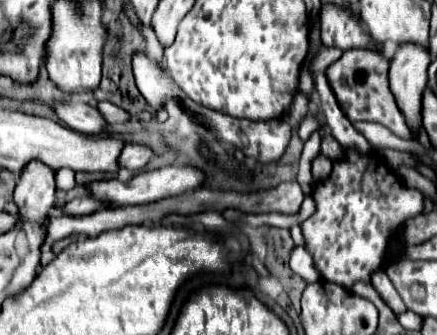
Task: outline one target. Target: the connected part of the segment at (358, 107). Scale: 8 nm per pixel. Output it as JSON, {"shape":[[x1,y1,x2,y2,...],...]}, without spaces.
{"shape":[[350,49,350,51,344,51,338,61,334,61,332,65,326,67,326,77,338,99,342,113,352,123,354,121,374,121,374,123,388,127,394,135,414,141,418,137,414,135,412,127,406,123,406,117,400,111,400,107,390,91,390,85,388,85,388,79,386,79,388,63,390,61,374,49]]}

